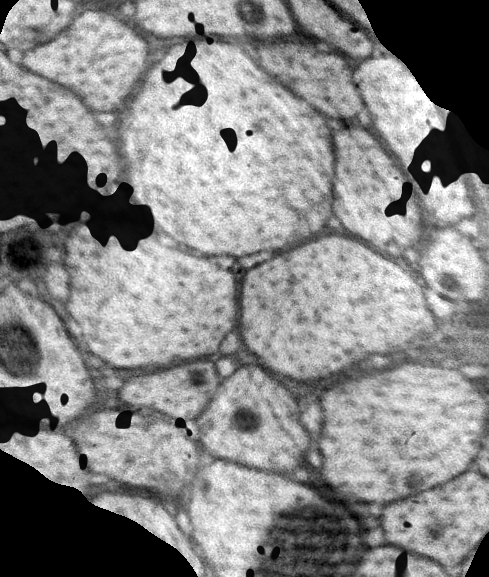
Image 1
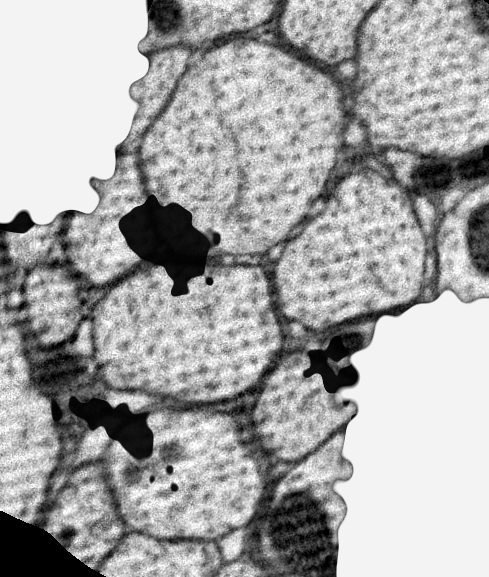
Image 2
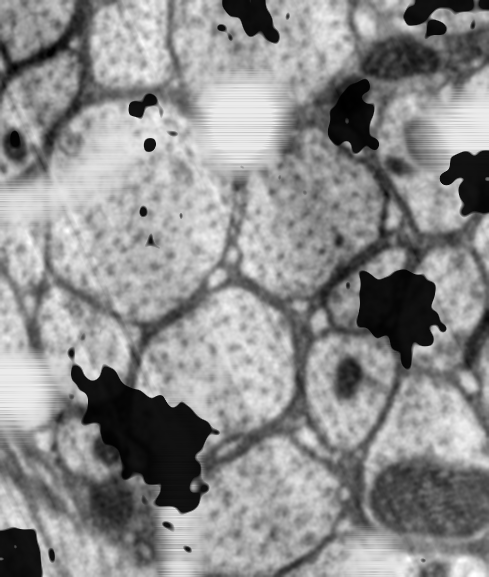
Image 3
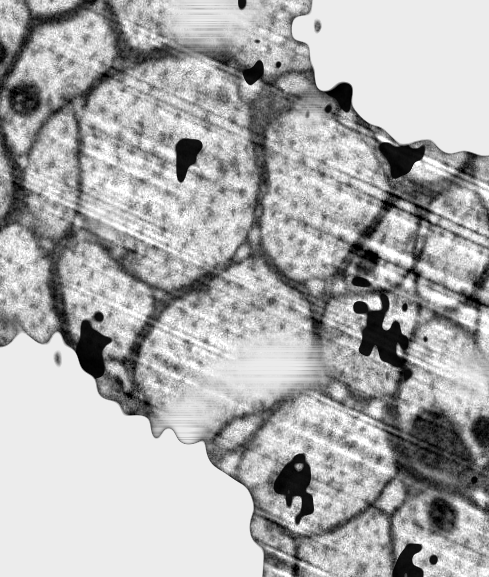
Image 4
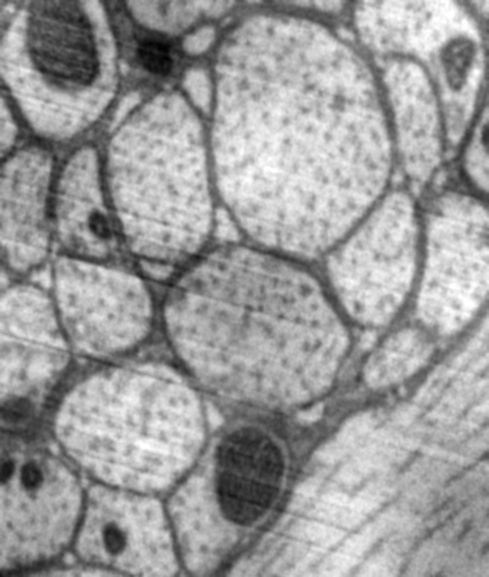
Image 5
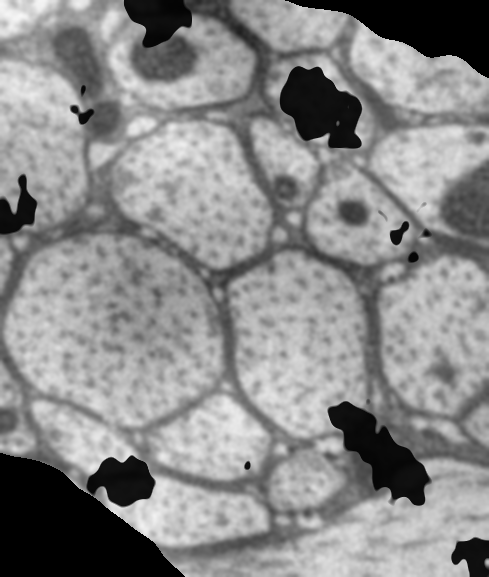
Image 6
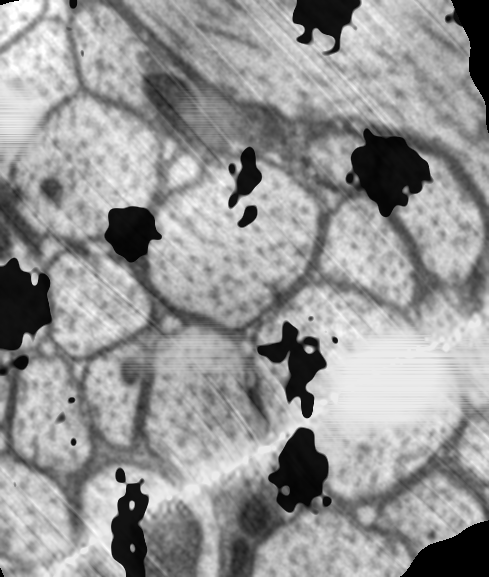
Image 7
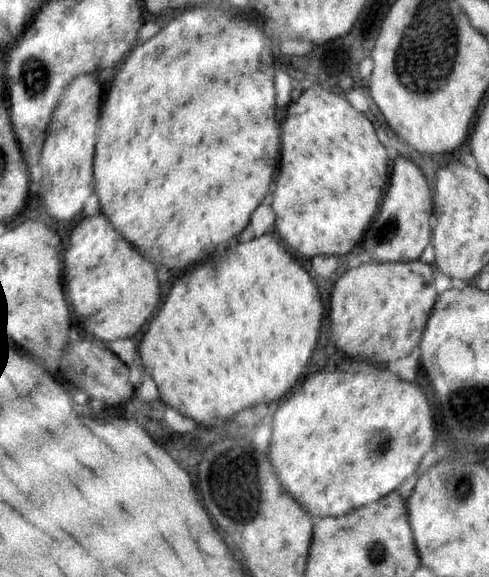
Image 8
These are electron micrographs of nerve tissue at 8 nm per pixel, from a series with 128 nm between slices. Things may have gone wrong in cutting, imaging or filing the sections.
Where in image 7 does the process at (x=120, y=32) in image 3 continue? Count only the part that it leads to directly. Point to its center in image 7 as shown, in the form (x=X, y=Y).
(x=443, y=521)

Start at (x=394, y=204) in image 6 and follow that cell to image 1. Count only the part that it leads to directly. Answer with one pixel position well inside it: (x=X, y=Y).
(x=246, y=417)

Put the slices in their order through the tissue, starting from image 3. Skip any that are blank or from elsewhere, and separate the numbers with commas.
3, 1, 6, 2, 4, 7, 8, 5

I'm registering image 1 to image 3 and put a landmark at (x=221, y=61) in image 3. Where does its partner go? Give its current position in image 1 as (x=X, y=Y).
(x=70, y=140)

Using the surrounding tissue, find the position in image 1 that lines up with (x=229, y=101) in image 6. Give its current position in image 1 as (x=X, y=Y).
(x=79, y=373)

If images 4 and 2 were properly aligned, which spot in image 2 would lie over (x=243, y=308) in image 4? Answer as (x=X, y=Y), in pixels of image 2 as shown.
(x=232, y=304)

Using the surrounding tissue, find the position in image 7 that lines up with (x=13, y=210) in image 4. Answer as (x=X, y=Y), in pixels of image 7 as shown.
(x=474, y=285)

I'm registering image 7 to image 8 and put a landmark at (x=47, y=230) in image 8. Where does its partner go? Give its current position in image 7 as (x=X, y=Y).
(x=443, y=293)

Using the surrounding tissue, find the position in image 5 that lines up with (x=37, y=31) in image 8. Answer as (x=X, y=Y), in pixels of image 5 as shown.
(x=456, y=27)

